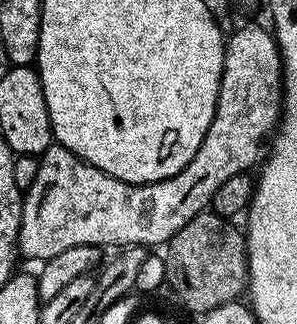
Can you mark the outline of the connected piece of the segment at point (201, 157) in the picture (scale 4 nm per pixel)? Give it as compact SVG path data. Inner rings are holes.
M241 27L225 41L223 77L219 85L219 97L211 129L203 137L203 145L179 173L158 183L124 183L85 163L67 148L54 145L40 156L35 181L23 193L21 200L21 224L17 238L17 250L22 256L30 255L36 261L44 261L71 249L74 245L91 245L102 249L120 249L134 245L152 249L156 243L168 244L173 235L192 218L204 212L212 204L215 189L227 181L227 177L244 175L258 166L263 155L261 142L274 134L281 117L281 51L272 30L261 27Z

